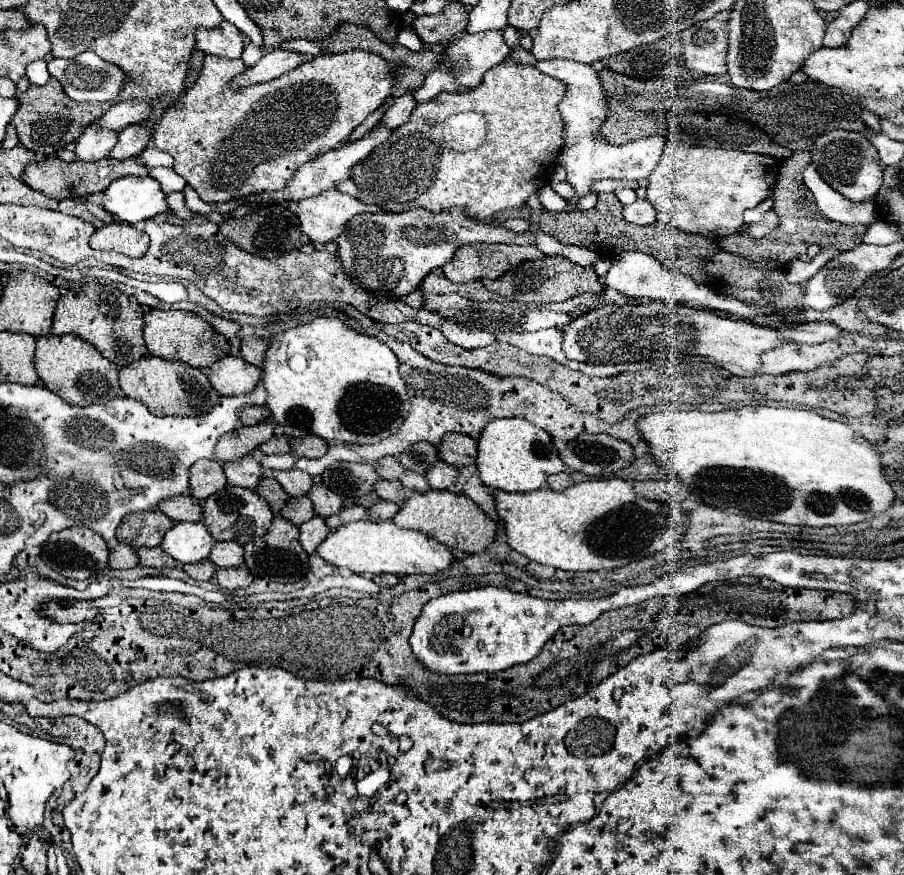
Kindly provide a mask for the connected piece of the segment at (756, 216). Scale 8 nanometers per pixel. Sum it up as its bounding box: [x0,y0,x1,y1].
[744,198,774,224]

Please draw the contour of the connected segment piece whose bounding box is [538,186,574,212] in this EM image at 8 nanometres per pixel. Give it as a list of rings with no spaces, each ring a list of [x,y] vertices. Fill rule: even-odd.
[[[543,186],[538,191],[538,196],[542,206],[550,212],[574,210],[574,206],[570,202],[566,202],[564,198],[560,198],[550,186]]]

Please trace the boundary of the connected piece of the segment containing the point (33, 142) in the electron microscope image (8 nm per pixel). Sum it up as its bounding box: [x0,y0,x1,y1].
[10,78,110,156]

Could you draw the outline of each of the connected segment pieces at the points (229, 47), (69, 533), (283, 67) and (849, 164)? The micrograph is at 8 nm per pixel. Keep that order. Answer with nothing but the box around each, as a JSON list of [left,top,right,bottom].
[[196,20,244,58],[42,526,108,580],[232,50,306,88],[812,130,882,202]]

